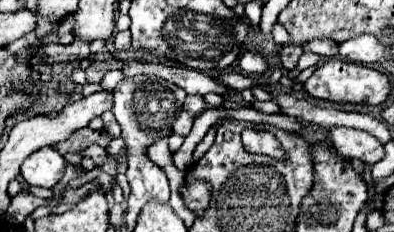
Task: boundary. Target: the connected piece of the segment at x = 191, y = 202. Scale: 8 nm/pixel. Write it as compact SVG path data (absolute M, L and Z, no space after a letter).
M197 181L193 185L185 183L185 185L181 185L181 195L183 195L185 205L191 211L199 213L209 205L209 183L203 183L203 181Z

